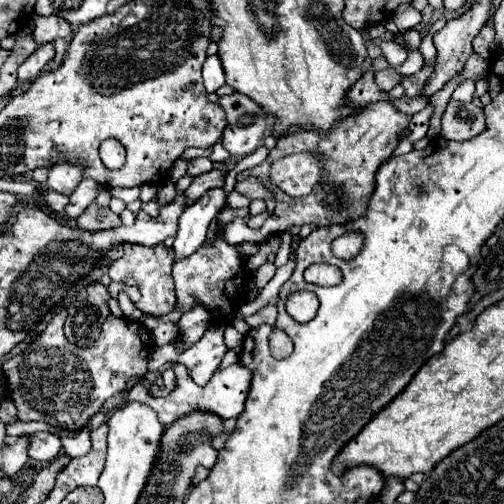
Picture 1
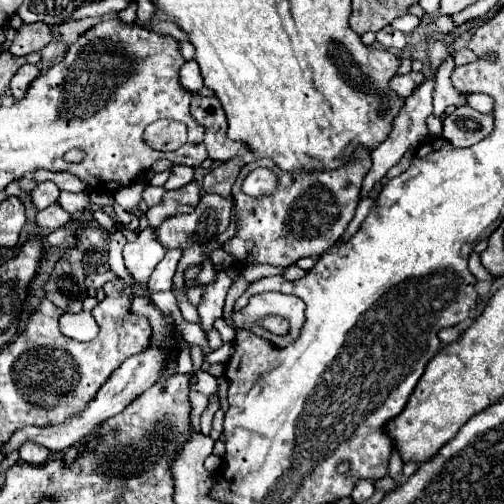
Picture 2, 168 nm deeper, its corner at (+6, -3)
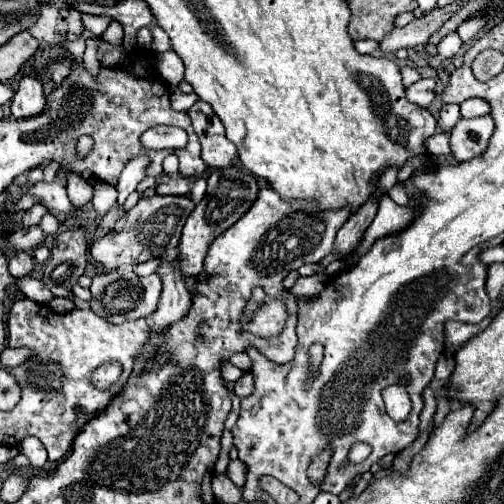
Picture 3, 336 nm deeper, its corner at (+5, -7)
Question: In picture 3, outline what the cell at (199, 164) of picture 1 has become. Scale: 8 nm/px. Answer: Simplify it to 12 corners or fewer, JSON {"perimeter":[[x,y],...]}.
{"perimeter":[[183,176],[157,184],[157,194],[183,196],[189,182]]}

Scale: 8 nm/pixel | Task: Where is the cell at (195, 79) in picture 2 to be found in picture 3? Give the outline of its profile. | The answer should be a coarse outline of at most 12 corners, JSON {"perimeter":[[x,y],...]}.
{"perimeter":[[173,50],[155,60],[169,86],[185,80],[183,60]]}

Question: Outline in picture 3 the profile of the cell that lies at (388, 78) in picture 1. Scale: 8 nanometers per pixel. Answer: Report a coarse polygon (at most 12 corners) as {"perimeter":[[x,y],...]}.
{"perimeter":[[421,78],[405,90],[409,102],[427,108],[435,98],[435,78]]}

